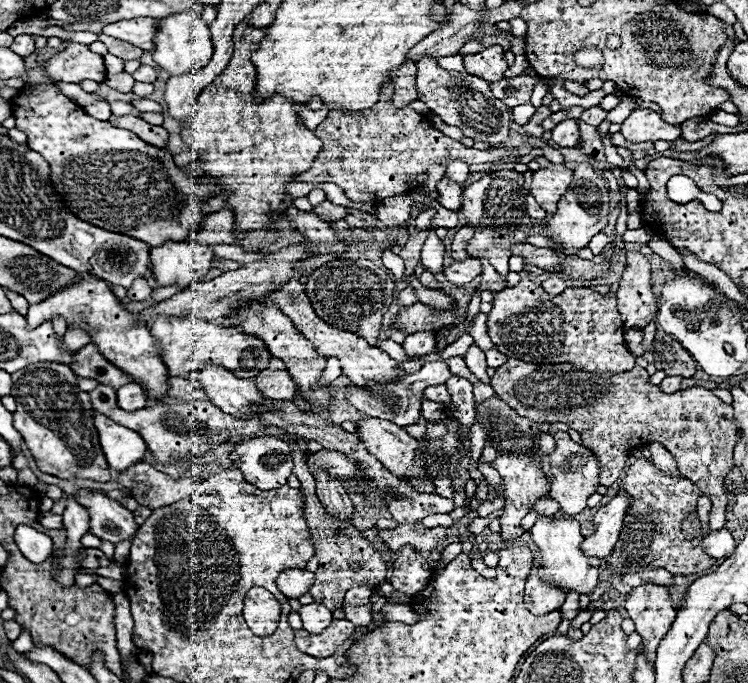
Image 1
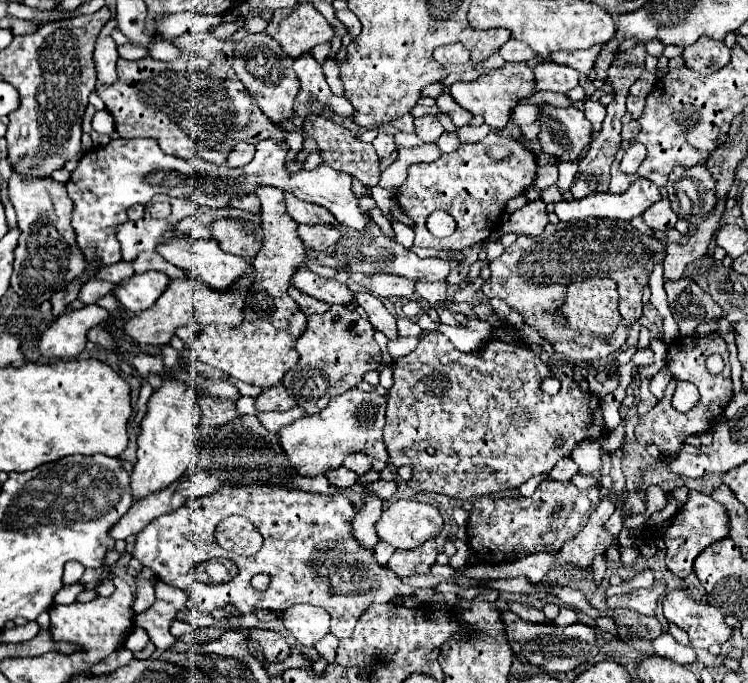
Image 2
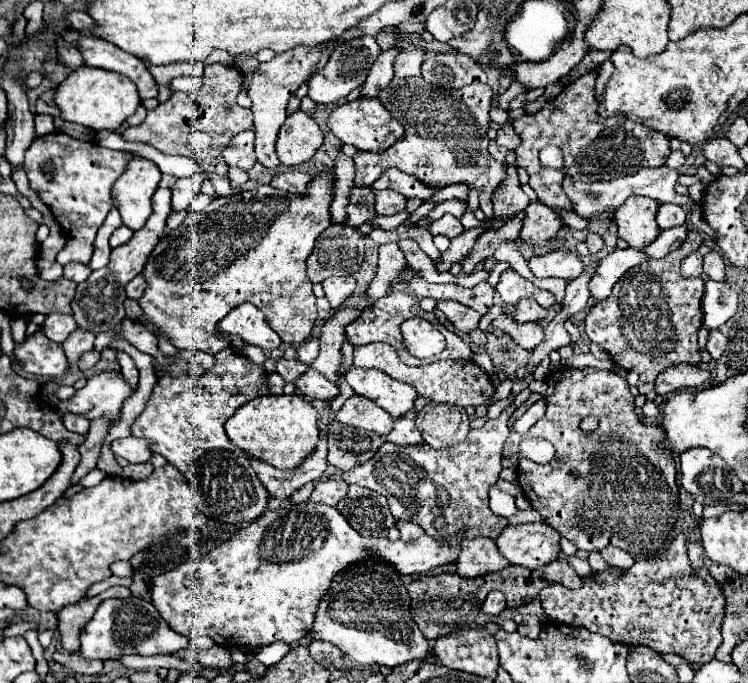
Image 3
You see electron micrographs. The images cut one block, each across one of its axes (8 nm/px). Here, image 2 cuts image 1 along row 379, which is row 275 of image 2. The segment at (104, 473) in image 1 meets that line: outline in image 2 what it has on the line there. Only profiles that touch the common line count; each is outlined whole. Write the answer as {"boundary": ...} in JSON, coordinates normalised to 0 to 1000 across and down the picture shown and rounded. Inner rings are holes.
{"boundary":[[[24,252],[11,264],[11,290],[21,307],[27,334],[13,419],[27,436],[53,445],[91,419],[115,392],[115,381],[99,354],[99,337],[94,331],[96,293],[91,290],[86,269],[70,261],[29,261]]]}

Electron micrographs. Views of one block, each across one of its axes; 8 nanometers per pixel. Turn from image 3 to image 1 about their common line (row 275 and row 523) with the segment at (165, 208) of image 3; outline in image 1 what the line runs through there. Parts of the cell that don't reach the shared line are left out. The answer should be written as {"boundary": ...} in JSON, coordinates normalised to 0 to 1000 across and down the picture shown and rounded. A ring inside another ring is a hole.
{"boundary":[[[104,717],[99,723],[104,738],[115,741],[120,753],[120,779],[136,791],[163,794],[176,791],[184,767],[179,764],[179,753],[160,741],[155,732],[142,729],[139,720],[131,717]]]}

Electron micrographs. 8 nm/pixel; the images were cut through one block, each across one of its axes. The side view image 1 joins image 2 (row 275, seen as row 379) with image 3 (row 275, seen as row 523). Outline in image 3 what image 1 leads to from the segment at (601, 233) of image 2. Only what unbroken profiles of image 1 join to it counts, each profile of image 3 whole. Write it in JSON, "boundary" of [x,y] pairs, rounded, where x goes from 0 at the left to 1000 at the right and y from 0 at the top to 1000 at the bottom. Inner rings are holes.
{"boundary":[[[949,366],[944,375],[941,375],[941,398],[952,407],[952,410],[960,410],[960,413],[968,413],[968,395],[971,395],[971,387],[968,387],[968,378],[963,375],[963,369],[957,366]]]}

